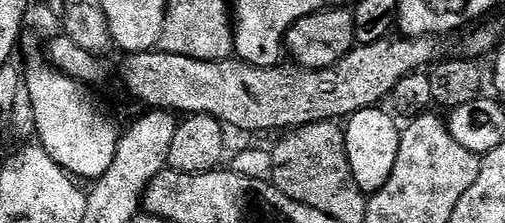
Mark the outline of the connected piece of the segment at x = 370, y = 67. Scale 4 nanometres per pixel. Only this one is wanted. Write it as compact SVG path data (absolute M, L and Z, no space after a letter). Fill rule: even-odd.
M413 36L410 38L388 38L381 42L373 42L372 44L359 44L351 49L351 52L339 61L334 68L300 68L298 66L290 66L291 68L283 68L284 66L276 66L274 68L262 68L261 66L253 66L252 64L246 64L241 59L232 58L230 60L198 60L192 56L182 56L181 54L173 54L172 52L165 52L162 50L154 50L149 52L139 52L133 54L127 54L122 57L123 65L119 68L119 76L123 79L123 84L141 100L148 109L158 110L160 112L169 112L172 114L186 114L187 116L212 116L213 119L219 120L228 129L240 128L243 132L275 132L278 128L282 130L294 130L297 128L303 128L307 124L325 124L328 122L339 122L344 118L350 118L354 112L360 112L366 108L374 108L382 105L384 101L390 97L391 92L397 86L397 82L401 82L403 78L414 72L426 69L428 66L436 63L439 48L437 45L436 37L434 36Z

